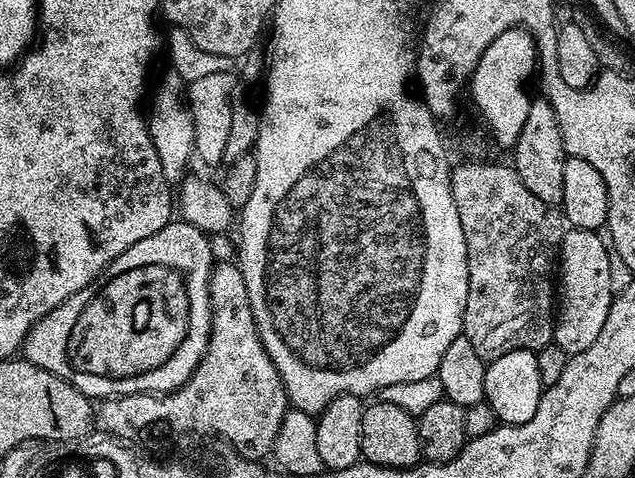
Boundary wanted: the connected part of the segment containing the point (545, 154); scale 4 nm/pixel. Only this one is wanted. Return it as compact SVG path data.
M533 98L530 113L526 113L526 125L522 125L522 133L518 133L511 155L511 166L516 168L518 177L522 177L522 185L526 185L526 189L530 189L538 201L559 205L562 201L562 185L565 184L566 161L570 156L564 149L558 117L554 117L554 109L547 99Z

